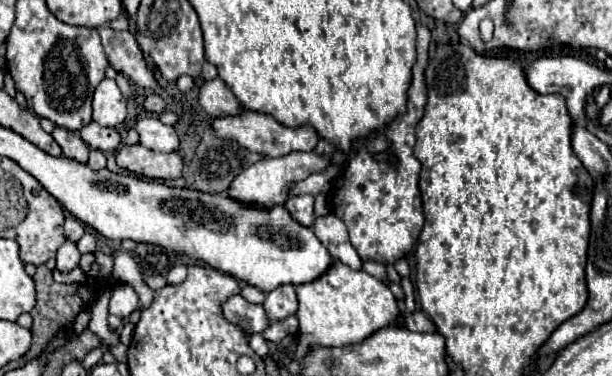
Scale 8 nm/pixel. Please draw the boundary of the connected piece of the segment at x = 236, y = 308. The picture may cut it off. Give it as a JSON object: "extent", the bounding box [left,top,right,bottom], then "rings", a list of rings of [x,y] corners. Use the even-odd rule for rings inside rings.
{"extent":[223,295,269,333],"rings":[[[241,295],[231,297],[223,305],[223,315],[231,323],[239,323],[241,327],[245,327],[249,333],[263,333],[269,327],[269,317],[265,315],[263,305],[253,305]]]}

